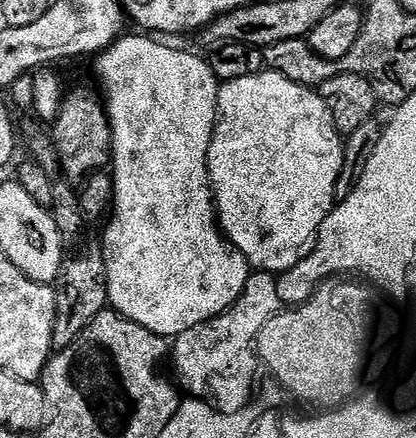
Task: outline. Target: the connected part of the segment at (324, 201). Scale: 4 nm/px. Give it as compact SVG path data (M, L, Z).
M270 71L254 73L248 77L233 79L220 84L219 115L215 123L215 134L212 135L209 143L207 177L211 181L211 195L215 198L215 212L219 228L223 236L235 246L236 251L247 260L248 266L252 270L278 275L289 271L294 265L301 263L301 259L309 256L311 248L315 245L315 236L319 234L321 223L325 223L325 219L337 204L335 185L339 181L339 176L343 173L344 144L344 138L339 134L333 123L333 115L329 105L315 89L306 89L305 86L293 83L279 73Z

